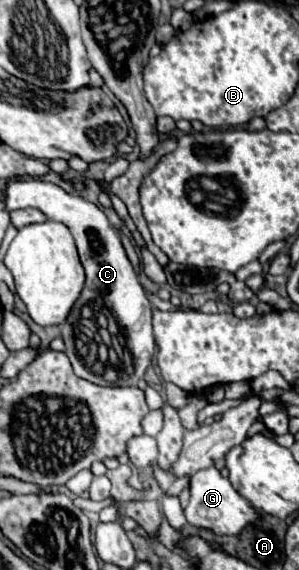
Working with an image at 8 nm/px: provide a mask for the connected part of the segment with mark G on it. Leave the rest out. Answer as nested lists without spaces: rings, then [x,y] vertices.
[[[209,467],[191,475],[191,499],[185,507],[185,517],[189,525],[207,527],[215,535],[241,535],[249,523],[257,523],[257,519],[261,519],[261,511],[257,511],[247,499],[241,499],[237,489],[219,473],[219,469]]]

